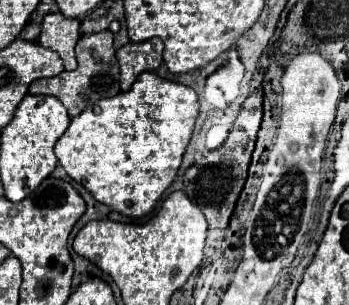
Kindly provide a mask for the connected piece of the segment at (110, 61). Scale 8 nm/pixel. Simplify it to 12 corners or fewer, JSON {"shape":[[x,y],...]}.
{"shape":[[110,30],[84,34],[78,68],[36,80],[30,94],[58,98],[72,118],[116,96]]}

